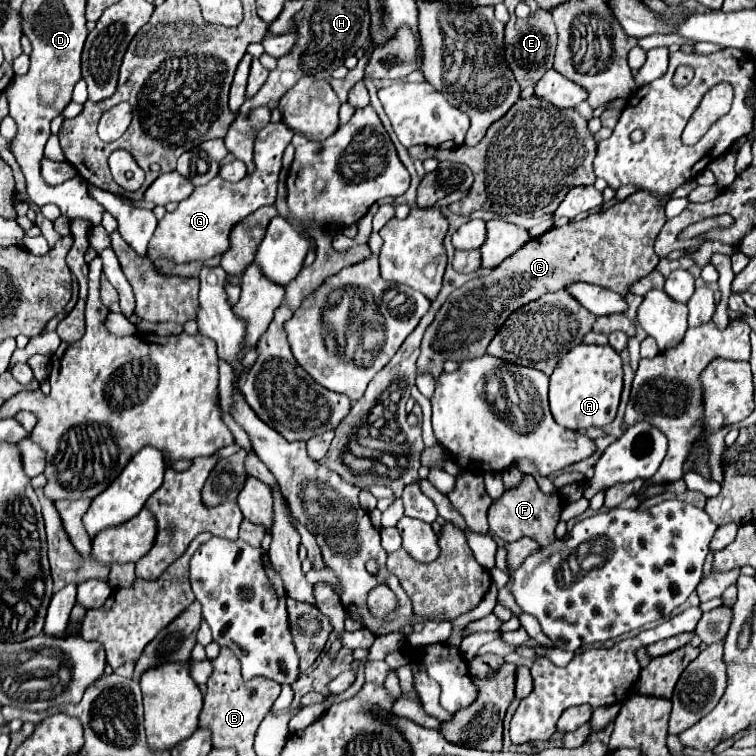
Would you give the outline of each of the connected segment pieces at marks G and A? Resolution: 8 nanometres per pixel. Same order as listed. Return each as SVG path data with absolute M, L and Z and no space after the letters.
M269 123L257 133L253 147L255 171L239 183L225 183L221 177L211 179L207 185L197 187L191 197L179 203L173 213L165 213L159 221L155 235L149 243L149 255L153 259L175 259L177 263L207 261L223 255L229 249L229 233L235 223L245 219L259 207L273 205L277 195L277 175L281 171L281 157L285 147L291 143L291 129L285 123Z
M577 345L555 367L549 387L549 403L555 421L561 427L579 431L587 427L603 427L617 415L623 391L623 361L611 345Z

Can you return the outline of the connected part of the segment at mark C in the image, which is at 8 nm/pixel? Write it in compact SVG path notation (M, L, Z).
M639 191L627 197L627 201L603 209L601 213L593 213L577 223L567 223L531 239L489 275L467 281L447 297L425 331L421 355L417 359L419 373L429 371L433 377L439 377L439 373L443 373L443 363L449 359L465 361L481 357L499 327L515 309L575 281L615 289L617 293L627 295L631 283L649 275L657 267L659 257L653 251L653 241L663 223L665 207L659 205L655 195Z

